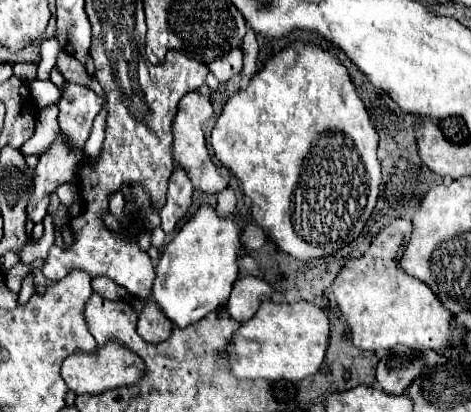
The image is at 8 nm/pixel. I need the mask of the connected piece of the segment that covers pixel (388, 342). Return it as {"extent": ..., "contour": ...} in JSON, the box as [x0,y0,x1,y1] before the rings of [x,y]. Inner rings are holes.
{"extent":[333,222,455,350],"contour":[[[401,222],[395,230],[387,228],[385,234],[379,234],[369,252],[365,252],[361,258],[351,260],[335,278],[333,282],[333,294],[339,304],[339,310],[345,318],[345,322],[351,328],[353,344],[361,350],[379,350],[379,348],[393,348],[397,344],[405,344],[409,348],[417,350],[453,350],[455,342],[451,338],[451,320],[453,314],[439,302],[437,294],[421,280],[409,276],[405,270],[399,268],[399,258],[403,254],[405,236],[411,232],[411,222]]]}

